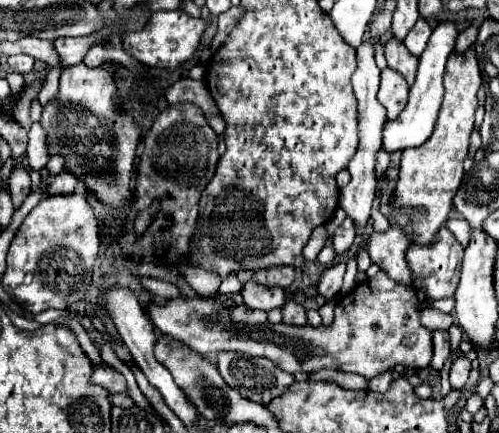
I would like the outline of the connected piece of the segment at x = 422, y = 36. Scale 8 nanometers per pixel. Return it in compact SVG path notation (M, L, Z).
M419 17L417 19L417 23L413 25L413 29L407 33L407 37L405 37L405 45L407 45L407 49L413 53L413 55L421 55L423 51L425 51L425 47L427 47L427 41L429 41L429 35L431 35L431 25L427 23L427 19L425 17Z

